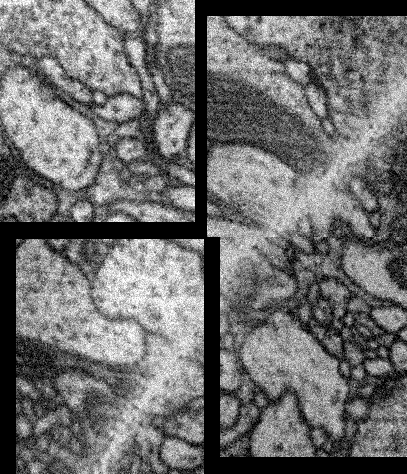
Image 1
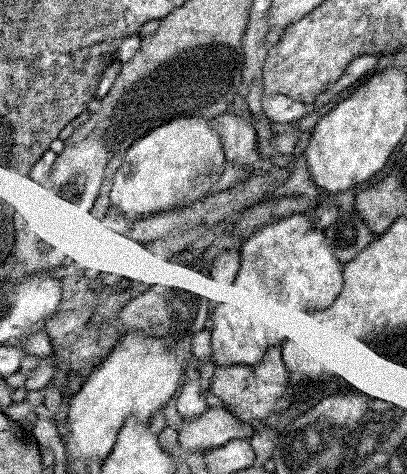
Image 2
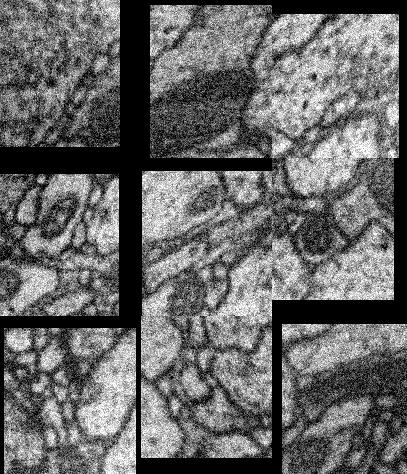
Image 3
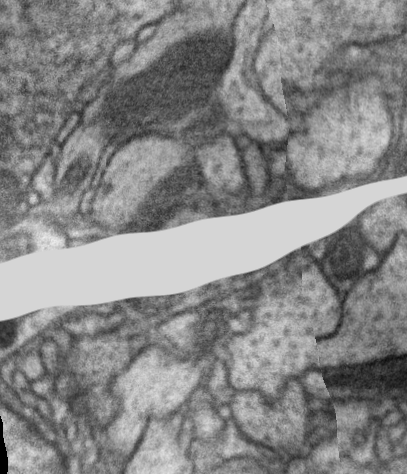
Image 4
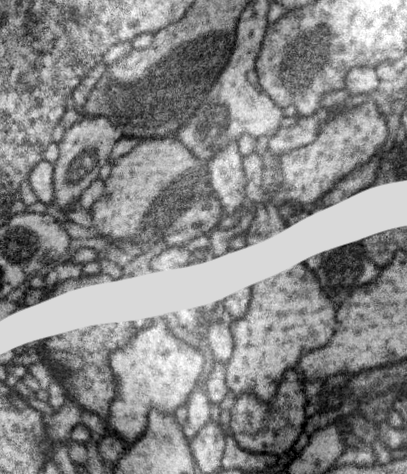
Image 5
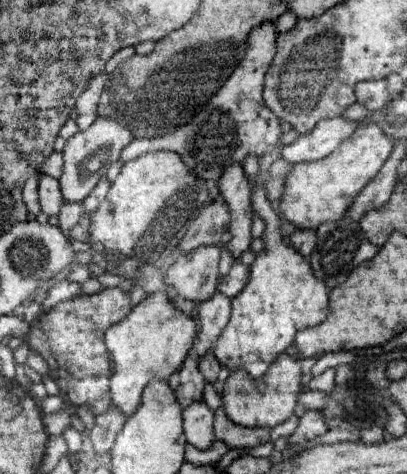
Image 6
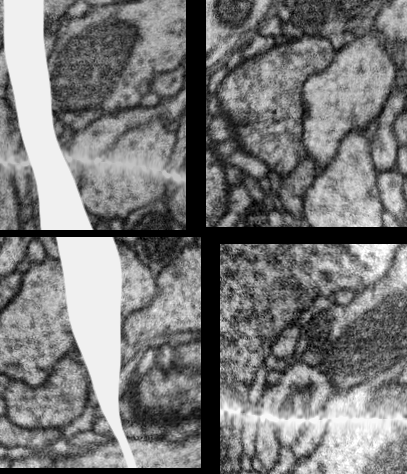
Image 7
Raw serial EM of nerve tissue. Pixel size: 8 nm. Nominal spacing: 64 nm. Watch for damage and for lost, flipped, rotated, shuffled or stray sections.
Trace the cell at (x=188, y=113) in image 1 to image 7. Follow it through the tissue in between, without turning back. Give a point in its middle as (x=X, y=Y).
(x=9, y=257)

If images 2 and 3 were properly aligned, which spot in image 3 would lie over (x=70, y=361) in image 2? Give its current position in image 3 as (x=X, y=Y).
(x=81, y=345)

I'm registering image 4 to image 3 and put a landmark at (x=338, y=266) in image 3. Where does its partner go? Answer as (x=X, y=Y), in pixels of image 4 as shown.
(x=367, y=291)

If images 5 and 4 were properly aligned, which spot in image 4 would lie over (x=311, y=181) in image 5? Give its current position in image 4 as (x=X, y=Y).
(x=314, y=173)

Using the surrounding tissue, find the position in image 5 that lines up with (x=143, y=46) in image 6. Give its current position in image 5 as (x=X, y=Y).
(x=140, y=38)

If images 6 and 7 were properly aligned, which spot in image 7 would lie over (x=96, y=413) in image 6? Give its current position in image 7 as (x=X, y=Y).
(x=283, y=167)

